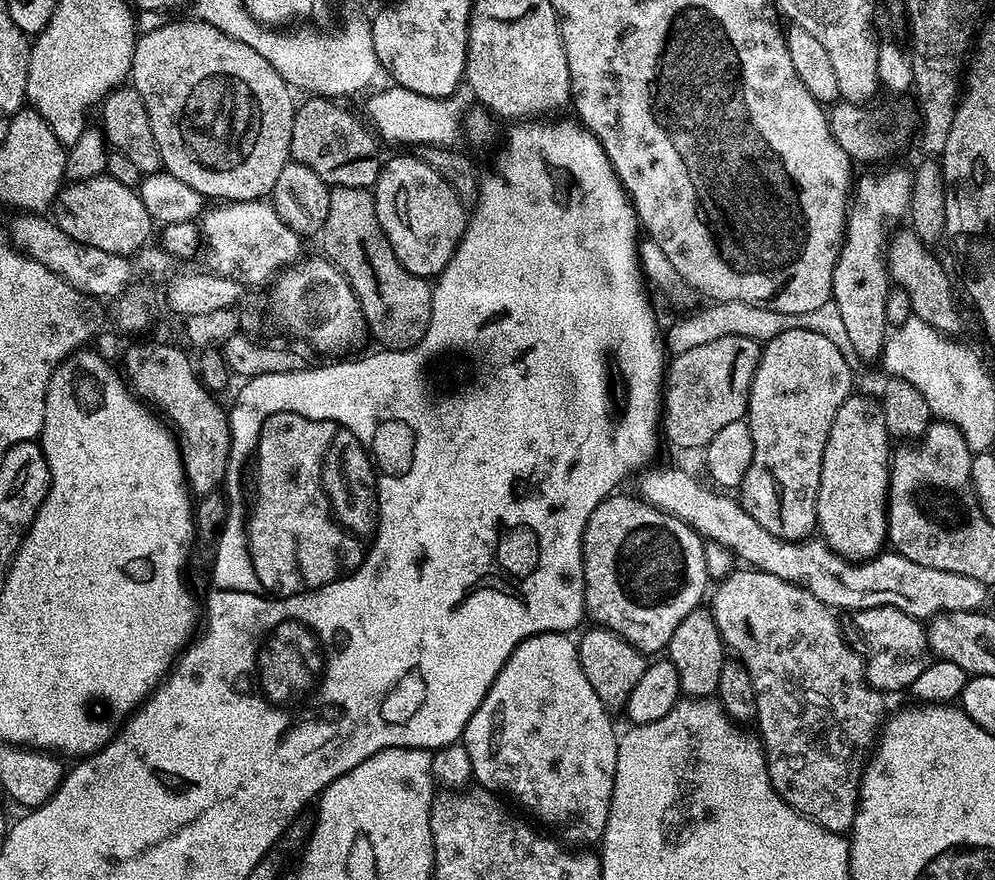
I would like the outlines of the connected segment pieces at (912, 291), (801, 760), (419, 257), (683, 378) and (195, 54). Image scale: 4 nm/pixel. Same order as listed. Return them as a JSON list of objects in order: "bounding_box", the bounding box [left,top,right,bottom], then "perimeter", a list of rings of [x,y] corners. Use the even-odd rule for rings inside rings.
[{"bounding_box":[886,230,964,337],"perimeter":[[[911,230],[897,231],[888,241],[886,259],[888,275],[895,287],[901,288],[910,296],[912,315],[918,317],[926,326],[934,326],[943,336],[959,337],[964,328],[960,308],[956,305],[956,292],[948,272],[936,261],[934,251],[920,241]]]},{"bounding_box":[710,566,885,833],"perimeter":[[[747,566],[741,567],[741,569],[741,572],[739,570],[729,572],[717,583],[720,585],[717,586],[716,593],[714,593],[715,588],[711,593],[713,596],[710,611],[720,631],[720,637],[724,640],[725,649],[731,655],[732,652],[736,655],[733,657],[743,664],[746,674],[750,676],[750,682],[754,686],[756,695],[755,723],[760,724],[758,736],[762,741],[764,756],[768,759],[770,782],[779,796],[807,820],[812,820],[831,832],[847,833],[856,817],[856,806],[860,803],[860,779],[864,777],[864,765],[870,759],[870,749],[877,743],[878,733],[882,728],[885,697],[868,685],[868,680],[864,677],[864,663],[855,650],[844,641],[841,621],[832,617],[835,616],[833,609],[818,602],[818,598],[814,598],[814,594],[810,594],[804,589],[803,584],[791,584],[789,580],[774,578],[774,574],[757,572]]]},{"bounding_box":[374,156,466,278],"perimeter":[[[396,156],[389,164],[387,161],[381,167],[380,177],[374,185],[378,222],[398,262],[402,262],[402,266],[410,270],[410,274],[435,278],[450,262],[450,258],[456,253],[456,247],[460,245],[460,239],[464,236],[466,205],[460,201],[458,194],[454,194],[446,178],[442,178],[425,160],[412,156]]]},{"bounding_box":[662,336,761,450],"perimeter":[[[728,336],[694,346],[671,357],[662,385],[662,432],[668,435],[670,443],[680,448],[703,450],[708,447],[710,438],[722,430],[722,426],[730,426],[730,422],[745,419],[750,386],[760,361],[760,350],[761,345],[750,338]]]},{"bounding_box":[130,18,297,202],"perimeter":[[[187,18],[181,24],[164,24],[161,28],[152,28],[148,33],[141,35],[136,41],[136,49],[132,51],[132,71],[130,73],[131,87],[136,89],[145,103],[146,114],[149,115],[150,130],[153,134],[153,142],[160,152],[160,162],[163,171],[180,182],[185,182],[194,188],[203,197],[224,202],[231,201],[252,201],[269,197],[278,179],[278,174],[282,168],[290,161],[290,138],[292,137],[292,123],[296,117],[297,105],[292,104],[293,89],[258,54],[258,50],[250,50],[250,46],[245,46],[243,42],[238,42],[238,38],[230,38],[222,34],[214,26],[210,26],[205,20]]]}]

